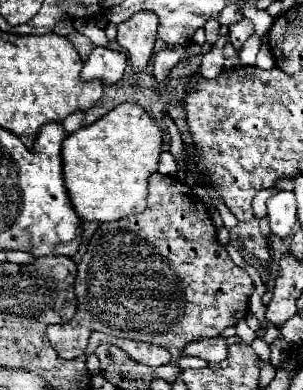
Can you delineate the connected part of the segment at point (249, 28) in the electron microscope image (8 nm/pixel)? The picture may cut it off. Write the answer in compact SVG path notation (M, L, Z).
M242 18L240 22L230 24L228 30L230 30L230 42L232 42L236 48L240 48L240 46L252 36L252 32L254 32L254 24L252 24L250 20Z

